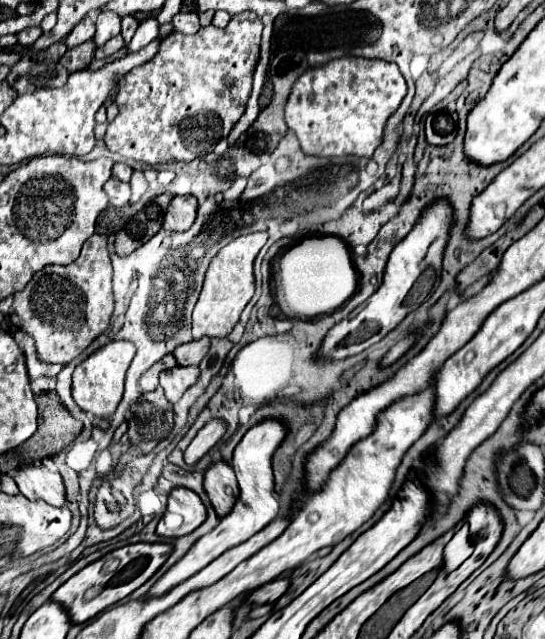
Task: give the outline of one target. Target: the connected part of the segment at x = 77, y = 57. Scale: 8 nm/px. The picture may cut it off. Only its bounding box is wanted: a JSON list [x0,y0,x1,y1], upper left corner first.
[61,41,95,71]

